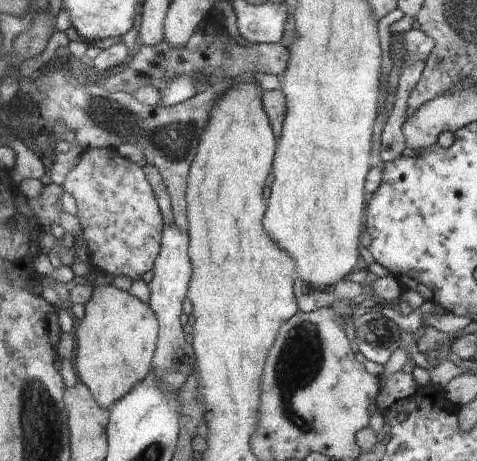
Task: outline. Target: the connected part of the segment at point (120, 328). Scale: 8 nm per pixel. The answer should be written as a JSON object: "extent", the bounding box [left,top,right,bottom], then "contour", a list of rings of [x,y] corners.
{"extent":[76,284,160,409],"contour":[[[113,284],[94,288],[92,298],[85,306],[86,315],[78,321],[80,326],[76,330],[78,341],[76,372],[79,381],[92,392],[98,406],[110,409],[110,406],[116,405],[138,382],[142,382],[148,376],[154,348],[157,348],[158,338],[156,336],[160,336],[160,322],[156,322],[157,314],[154,314],[154,310],[148,304],[144,304],[128,291],[119,290]]]}

